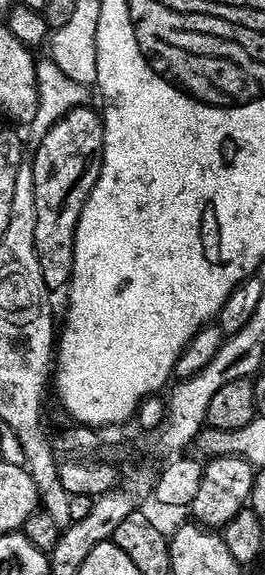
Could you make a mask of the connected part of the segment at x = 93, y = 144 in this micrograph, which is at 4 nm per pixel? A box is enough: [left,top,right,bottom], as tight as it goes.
[31,105,103,292]

